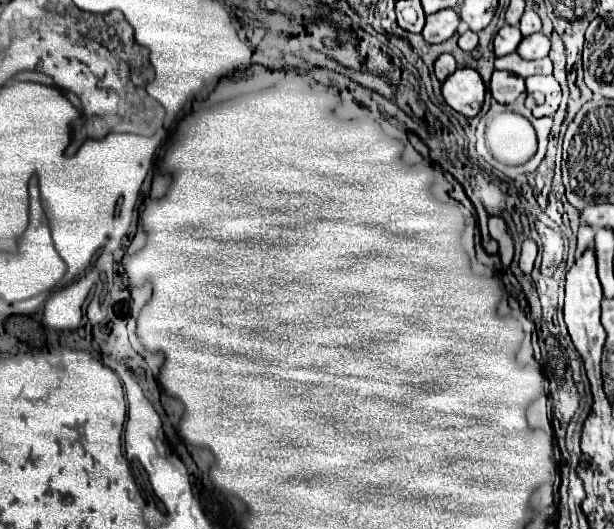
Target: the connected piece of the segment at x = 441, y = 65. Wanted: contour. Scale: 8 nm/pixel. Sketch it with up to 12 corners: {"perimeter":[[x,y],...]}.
{"perimeter":[[440,55],[434,63],[438,81],[446,81],[458,67],[452,55]]}

